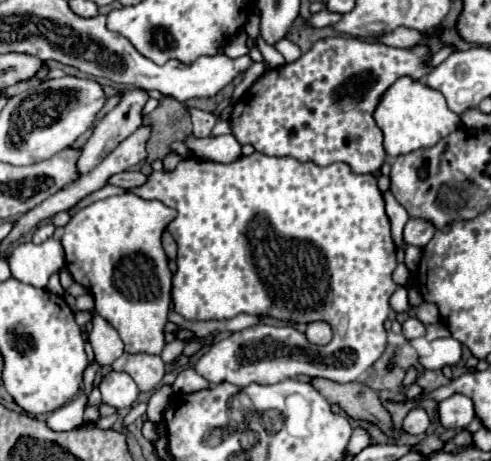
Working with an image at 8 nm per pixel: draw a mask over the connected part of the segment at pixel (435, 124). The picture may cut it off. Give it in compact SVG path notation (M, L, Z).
M402 76L388 88L388 92L384 92L380 104L376 106L374 120L384 134L384 150L390 158L408 154L418 148L434 146L440 138L448 136L462 124L460 116L448 110L440 92L428 88L422 80L412 80L410 76Z

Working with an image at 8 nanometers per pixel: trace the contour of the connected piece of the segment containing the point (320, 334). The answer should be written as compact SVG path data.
M316 320L316 322L308 324L306 336L312 344L328 344L332 340L332 328L328 328L328 324L324 324L324 320Z

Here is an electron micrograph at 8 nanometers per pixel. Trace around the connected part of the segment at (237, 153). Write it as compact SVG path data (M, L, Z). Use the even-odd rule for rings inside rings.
M234 134L228 136L208 136L208 138L194 138L190 136L186 140L186 146L198 154L202 160L212 160L212 162L232 162L242 156L242 146L236 140Z

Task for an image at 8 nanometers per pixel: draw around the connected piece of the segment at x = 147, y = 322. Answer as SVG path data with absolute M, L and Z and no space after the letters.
M132 192L98 200L78 210L72 220L64 226L62 246L66 250L66 268L72 278L82 284L96 302L96 312L116 328L128 354L160 354L164 348L164 326L170 310L170 284L172 272L168 258L160 244L160 234L176 212L158 200L142 200Z

